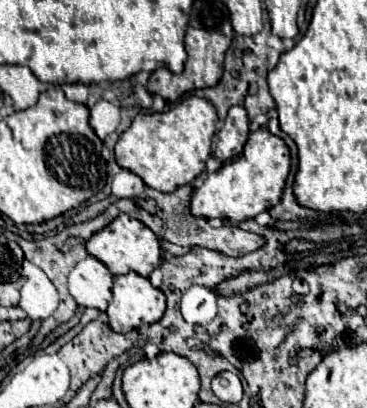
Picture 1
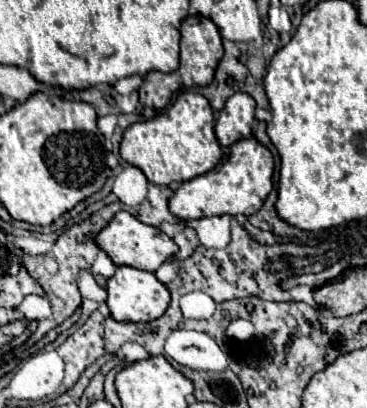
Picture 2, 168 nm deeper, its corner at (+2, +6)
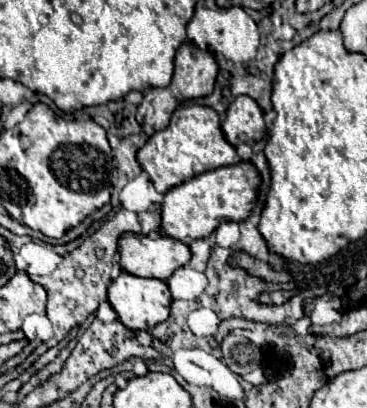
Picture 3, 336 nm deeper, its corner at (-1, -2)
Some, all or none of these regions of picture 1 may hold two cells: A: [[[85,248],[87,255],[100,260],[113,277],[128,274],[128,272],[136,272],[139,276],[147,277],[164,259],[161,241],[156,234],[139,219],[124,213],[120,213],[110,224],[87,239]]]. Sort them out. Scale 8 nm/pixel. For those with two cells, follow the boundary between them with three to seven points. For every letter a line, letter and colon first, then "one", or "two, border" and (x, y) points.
A: one

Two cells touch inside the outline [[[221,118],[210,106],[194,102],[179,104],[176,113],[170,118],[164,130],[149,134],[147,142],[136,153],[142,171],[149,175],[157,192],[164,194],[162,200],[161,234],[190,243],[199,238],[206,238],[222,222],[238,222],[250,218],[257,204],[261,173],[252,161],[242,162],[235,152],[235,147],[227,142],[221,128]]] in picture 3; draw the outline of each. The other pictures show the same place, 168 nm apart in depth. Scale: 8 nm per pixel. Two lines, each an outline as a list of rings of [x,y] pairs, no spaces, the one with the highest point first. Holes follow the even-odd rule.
[[[187,102],[179,104],[164,130],[149,134],[147,142],[137,150],[136,159],[142,171],[149,175],[157,192],[165,195],[194,176],[241,161],[235,147],[231,146],[223,135],[221,118],[210,106]]]
[[[252,161],[223,166],[194,176],[191,180],[166,192],[162,200],[161,234],[190,243],[206,238],[222,222],[238,222],[250,218],[257,204],[261,173]]]

